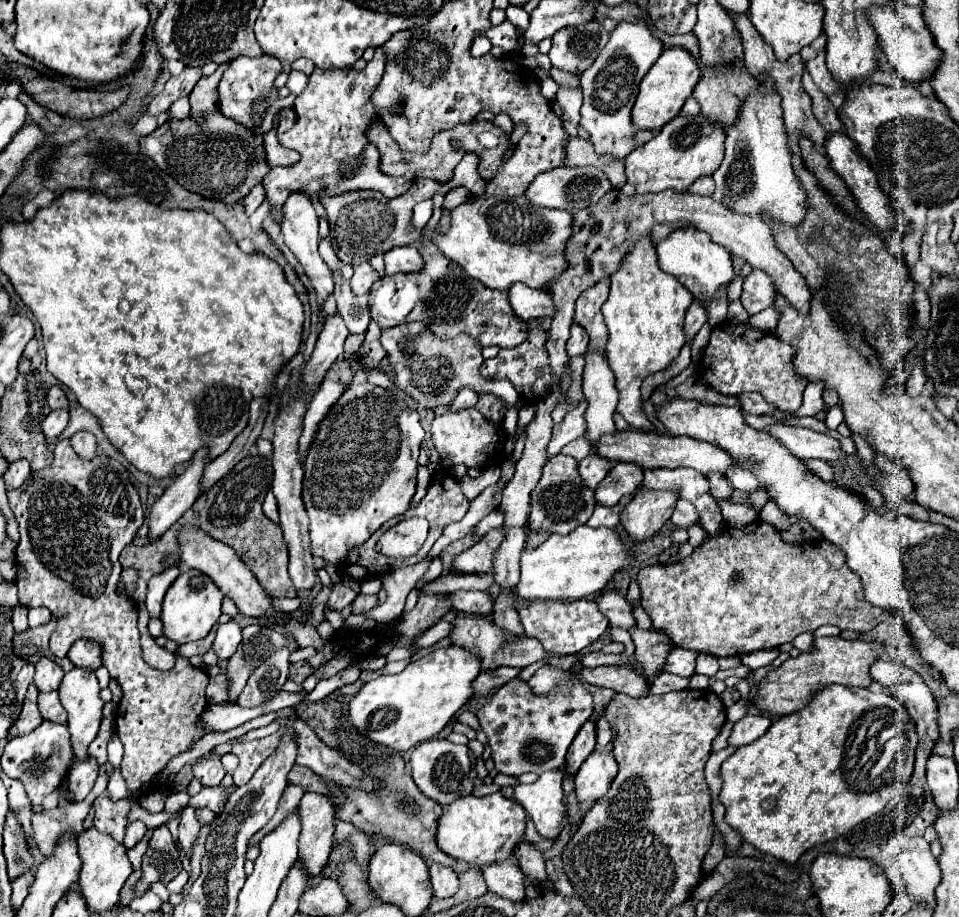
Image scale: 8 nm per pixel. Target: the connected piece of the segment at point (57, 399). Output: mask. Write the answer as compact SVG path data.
M52 386L52 388L48 390L48 396L46 396L46 398L48 398L48 406L50 406L52 410L68 408L68 400L66 400L62 388L58 388L58 386Z

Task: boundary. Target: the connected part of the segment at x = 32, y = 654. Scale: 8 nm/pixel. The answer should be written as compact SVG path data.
M52 618L48 624L40 626L40 628L28 628L20 634L14 634L12 638L12 646L14 646L14 654L30 664L36 664L42 656L50 656L52 652L48 648L48 638L56 628L56 620Z

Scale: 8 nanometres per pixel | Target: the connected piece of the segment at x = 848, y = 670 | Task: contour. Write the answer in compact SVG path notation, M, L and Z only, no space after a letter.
M816 638L814 652L804 652L796 658L788 658L780 668L766 674L758 688L756 706L776 716L786 716L802 710L816 692L832 684L844 686L864 686L868 688L874 680L870 676L870 666L878 660L878 644L866 640L844 640L844 638Z

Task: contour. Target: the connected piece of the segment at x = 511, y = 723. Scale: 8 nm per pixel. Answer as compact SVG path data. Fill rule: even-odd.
M576 676L560 682L556 690L546 696L534 694L526 682L514 678L498 688L496 694L478 710L476 716L484 734L490 740L496 770L502 774L520 776L524 772L540 774L550 768L560 768L564 764L568 746L572 744L582 724L592 716L592 712L592 696L584 688L582 680ZM528 744L546 744L546 754L536 756L534 752L530 752L532 746Z

